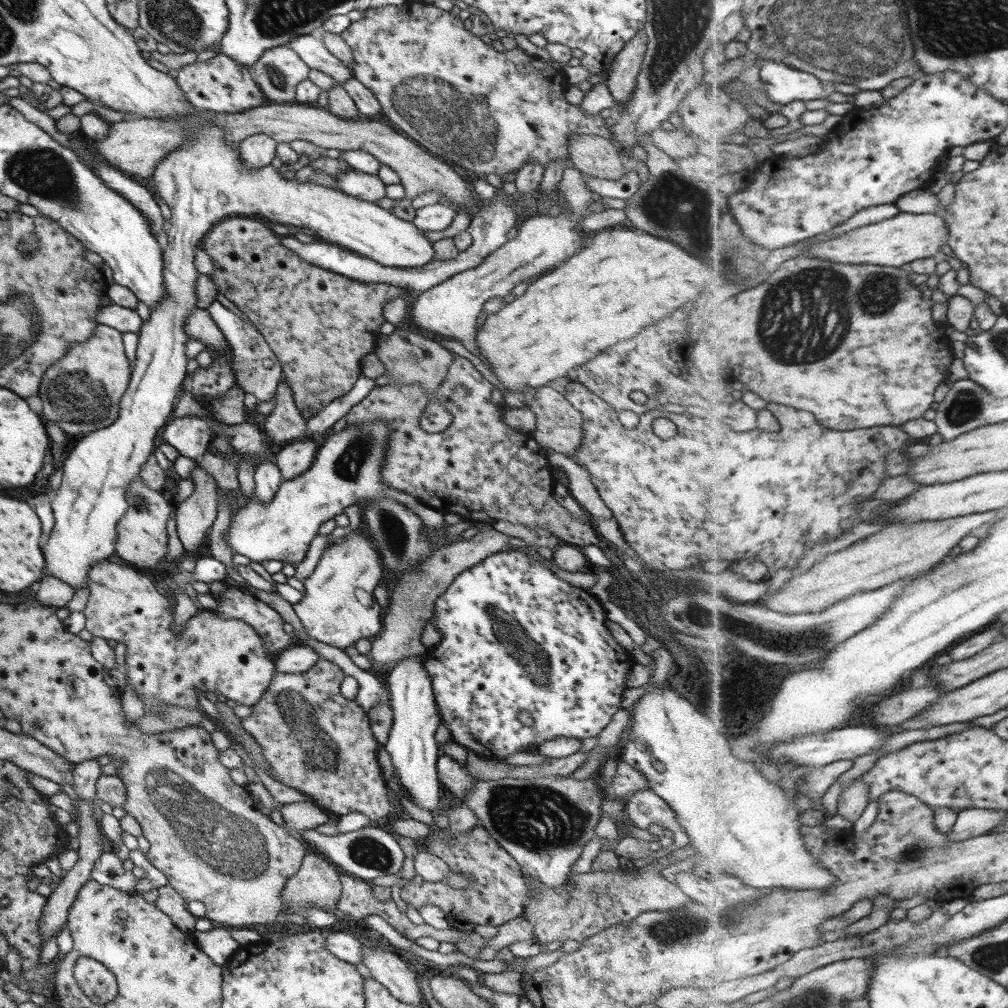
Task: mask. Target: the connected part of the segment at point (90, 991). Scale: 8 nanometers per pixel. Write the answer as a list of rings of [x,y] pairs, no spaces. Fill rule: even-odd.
[[[88,956],[78,958],[73,975],[82,992],[95,1004],[106,1005],[116,998],[116,977],[97,959]]]

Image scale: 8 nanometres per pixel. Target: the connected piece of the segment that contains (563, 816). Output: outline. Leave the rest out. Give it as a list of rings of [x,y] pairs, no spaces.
[[[597,775],[591,776],[588,779],[578,781],[576,779],[571,779],[570,776],[566,776],[563,779],[556,779],[555,777],[540,777],[540,778],[527,778],[527,779],[513,779],[510,777],[504,777],[500,780],[489,780],[489,781],[478,781],[474,783],[474,788],[470,790],[468,794],[468,799],[464,800],[463,804],[467,805],[468,808],[472,809],[472,812],[479,818],[480,824],[490,833],[490,836],[496,840],[502,848],[505,848],[508,851],[508,854],[513,856],[513,859],[521,866],[521,871],[525,878],[526,886],[529,890],[529,902],[532,899],[537,899],[537,890],[538,884],[544,883],[545,887],[559,887],[561,884],[567,882],[567,878],[571,873],[571,868],[574,862],[578,860],[582,848],[584,845],[590,841],[592,838],[595,838],[596,834],[594,830],[601,818],[601,803],[603,802],[602,792],[598,788],[599,782]]]

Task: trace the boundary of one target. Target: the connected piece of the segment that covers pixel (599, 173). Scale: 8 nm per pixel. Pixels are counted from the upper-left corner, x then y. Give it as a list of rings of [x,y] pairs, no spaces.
[[[571,134],[569,158],[571,165],[576,167],[578,171],[602,180],[616,181],[624,178],[627,173],[624,168],[626,159],[620,154],[614,142],[596,134]]]

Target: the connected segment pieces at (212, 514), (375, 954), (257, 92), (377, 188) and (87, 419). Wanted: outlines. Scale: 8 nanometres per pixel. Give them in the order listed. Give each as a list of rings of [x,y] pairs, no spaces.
[[[198,464],[192,470],[194,492],[174,507],[176,532],[186,555],[200,556],[217,517],[218,490],[214,479]]]
[[[363,946],[363,964],[372,973],[376,982],[383,984],[392,996],[406,1004],[426,1007],[418,982],[420,973],[396,953],[382,948]]]
[[[225,54],[202,62],[188,63],[178,69],[177,85],[193,106],[217,113],[234,113],[265,106],[266,101],[259,84],[253,79],[251,69],[242,66]]]
[[[351,169],[336,177],[336,189],[354,196],[356,199],[376,203],[386,196],[386,184],[380,177]]]
[[[98,324],[94,334],[84,343],[69,346],[67,354],[60,362],[54,363],[44,373],[40,383],[40,398],[44,402],[44,416],[52,422],[58,422],[60,428],[68,434],[87,434],[106,428],[119,415],[119,404],[131,379],[130,362],[124,351],[122,333],[119,330],[105,328]]]

